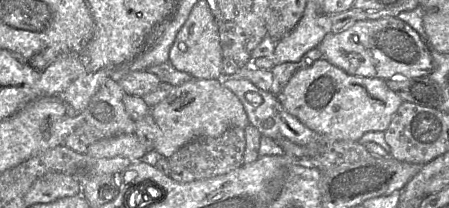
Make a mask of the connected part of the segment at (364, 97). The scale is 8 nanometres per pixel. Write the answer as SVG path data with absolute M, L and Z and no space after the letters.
M325 58L294 73L278 98L284 109L309 129L336 140L358 141L370 131L385 131L403 100L379 78L354 76Z

